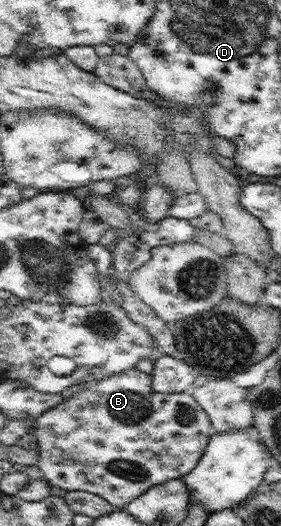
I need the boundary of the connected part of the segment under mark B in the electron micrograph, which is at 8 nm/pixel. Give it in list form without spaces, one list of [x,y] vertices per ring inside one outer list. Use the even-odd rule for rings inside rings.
[[[135,367],[91,384],[89,389],[63,400],[39,418],[35,435],[41,462],[36,465],[49,484],[67,492],[86,490],[103,495],[120,510],[145,495],[151,487],[183,479],[193,472],[203,460],[216,433],[210,414],[193,391],[159,393],[154,388],[154,377]]]

